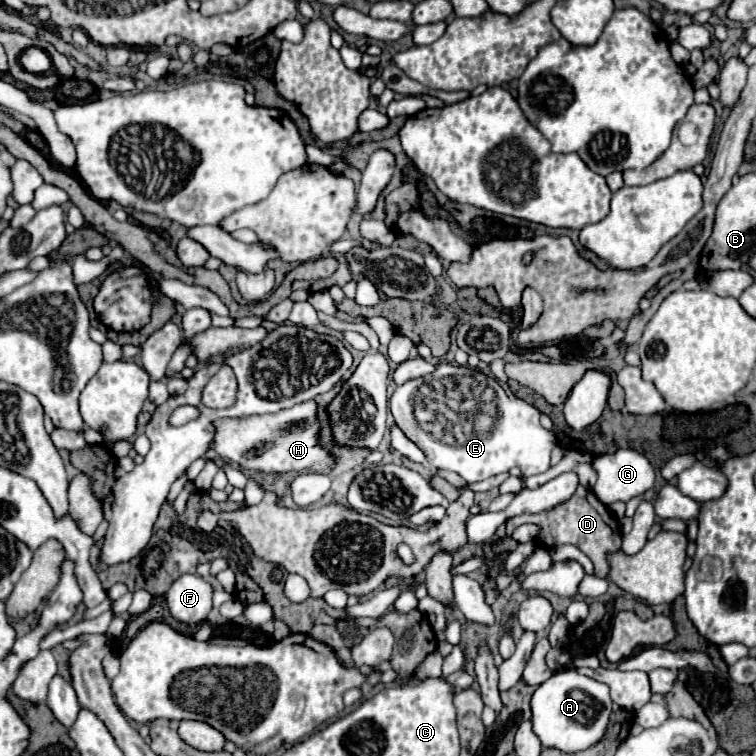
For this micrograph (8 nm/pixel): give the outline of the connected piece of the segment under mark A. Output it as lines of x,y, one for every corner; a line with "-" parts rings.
575,669
561,671
551,675
533,693
533,731
539,735
545,747
555,747
565,753
577,753
589,749
605,735
611,717
611,705
613,701
609,697
609,687
605,683
585,677

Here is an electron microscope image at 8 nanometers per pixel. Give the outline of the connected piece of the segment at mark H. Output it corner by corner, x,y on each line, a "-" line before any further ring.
315,401
295,405
291,409
279,411
275,415
249,417
249,419
219,419
215,421
215,451
243,471
285,475
293,471
309,473
331,473
337,465
337,455
321,447
319,443
319,419

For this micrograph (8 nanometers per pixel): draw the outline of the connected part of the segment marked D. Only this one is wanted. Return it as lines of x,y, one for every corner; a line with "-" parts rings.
579,487
575,491
575,495
571,499
567,499
567,503
559,503
559,507
553,507
551,511
511,517
507,521
507,535
511,535
519,525
525,525
525,523
535,523
539,527
535,543
541,547
553,549
553,547
569,543
569,545
575,545
577,549
581,549
591,559
597,577
607,577
607,573
609,573
607,555
621,549
619,523
615,521
611,511
603,503
599,503
599,499
595,499
593,491
589,491
585,487

